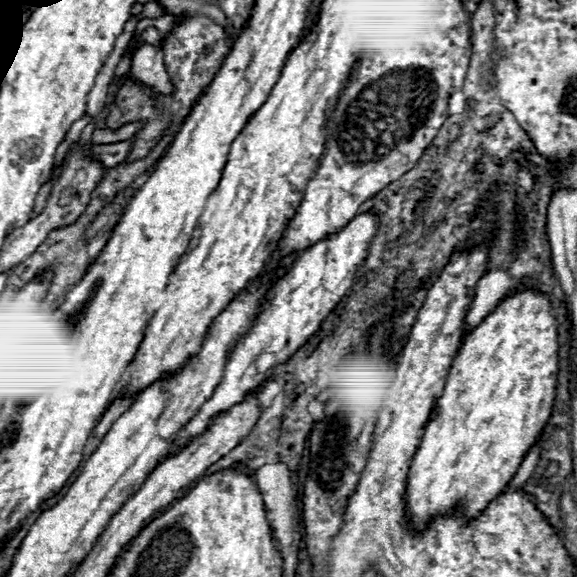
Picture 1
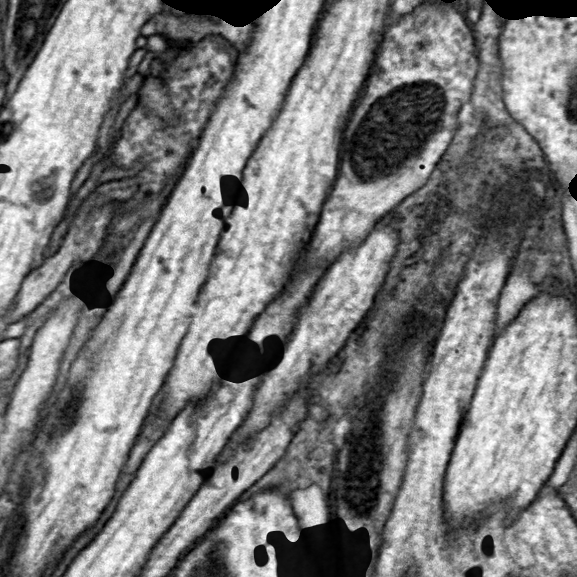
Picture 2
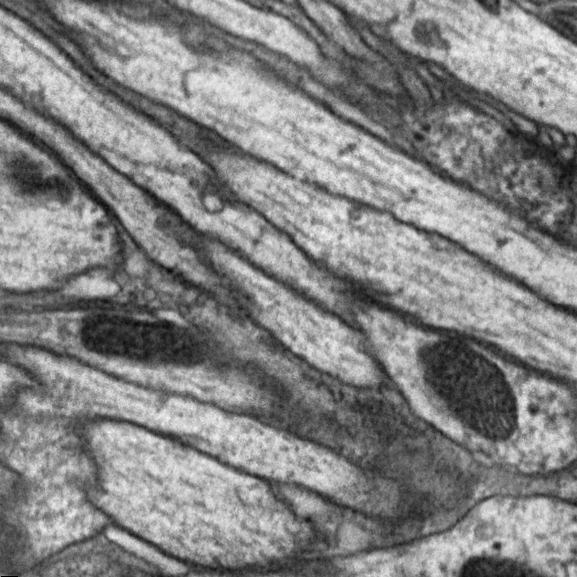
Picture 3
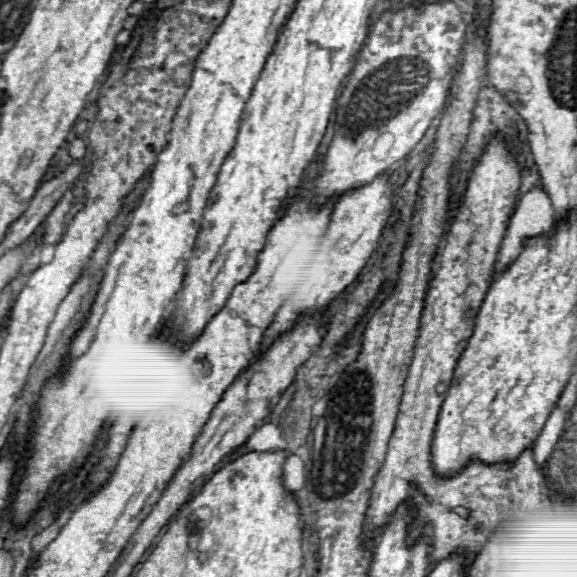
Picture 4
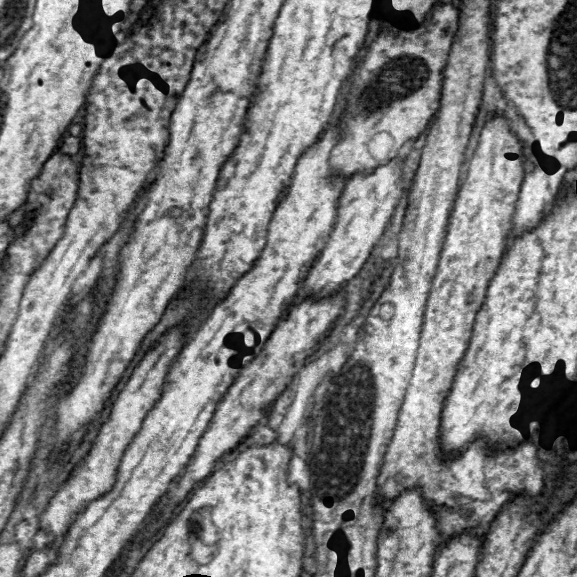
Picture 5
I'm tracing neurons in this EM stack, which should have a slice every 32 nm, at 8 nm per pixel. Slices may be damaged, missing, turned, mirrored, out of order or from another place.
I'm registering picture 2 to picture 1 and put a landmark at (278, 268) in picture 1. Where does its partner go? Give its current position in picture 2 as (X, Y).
(299, 292)

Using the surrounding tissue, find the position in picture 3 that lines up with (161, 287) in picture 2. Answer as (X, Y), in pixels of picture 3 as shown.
(324, 146)

